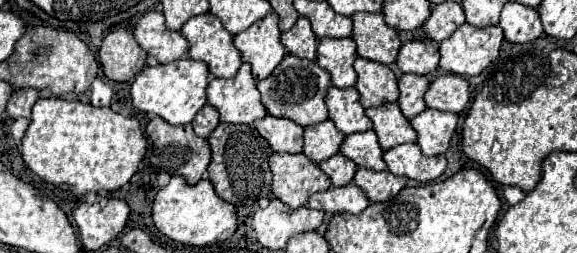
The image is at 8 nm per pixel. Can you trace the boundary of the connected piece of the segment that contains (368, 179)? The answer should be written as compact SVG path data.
M359 169L353 183L365 191L369 201L389 201L395 197L407 183L407 177L393 175L391 171L369 171Z

